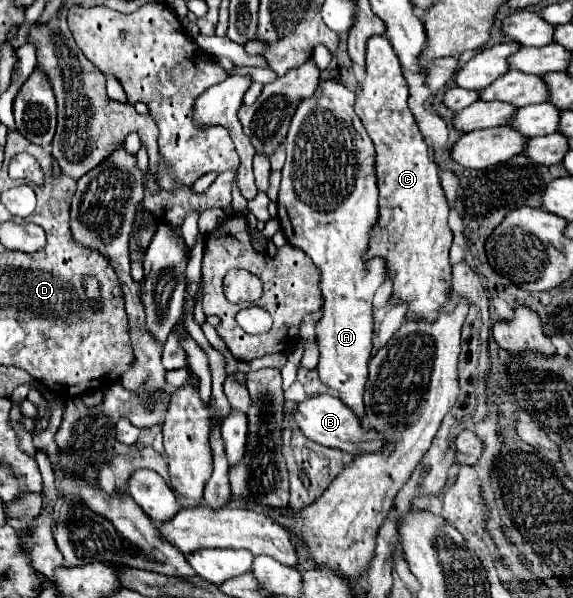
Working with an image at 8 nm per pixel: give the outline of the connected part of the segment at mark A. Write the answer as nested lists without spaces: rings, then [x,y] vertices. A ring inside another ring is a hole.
[[[326,81],[326,83],[320,83],[318,85],[318,91],[312,97],[300,101],[300,105],[298,105],[294,117],[292,117],[292,123],[290,123],[290,129],[288,129],[288,137],[286,137],[286,165],[282,169],[282,183],[280,183],[280,193],[278,193],[278,219],[280,219],[280,227],[282,227],[288,243],[292,247],[302,249],[318,265],[318,269],[322,271],[320,289],[322,289],[322,295],[324,295],[324,307],[322,307],[322,319],[316,323],[316,339],[318,339],[318,347],[320,347],[320,363],[318,363],[316,371],[320,375],[320,381],[326,387],[338,391],[340,393],[340,401],[344,405],[348,405],[356,413],[356,417],[362,421],[364,419],[364,403],[362,403],[362,397],[364,397],[364,387],[366,387],[366,381],[368,381],[368,361],[372,357],[372,323],[374,323],[372,299],[374,299],[376,289],[386,279],[386,261],[382,261],[382,257],[364,259],[366,247],[370,247],[370,231],[374,229],[374,223],[378,221],[378,197],[380,195],[378,195],[378,179],[376,179],[376,171],[374,171],[376,151],[374,151],[372,139],[368,137],[362,121],[356,117],[354,99],[356,99],[356,95],[350,89],[346,89],[342,83]]]

